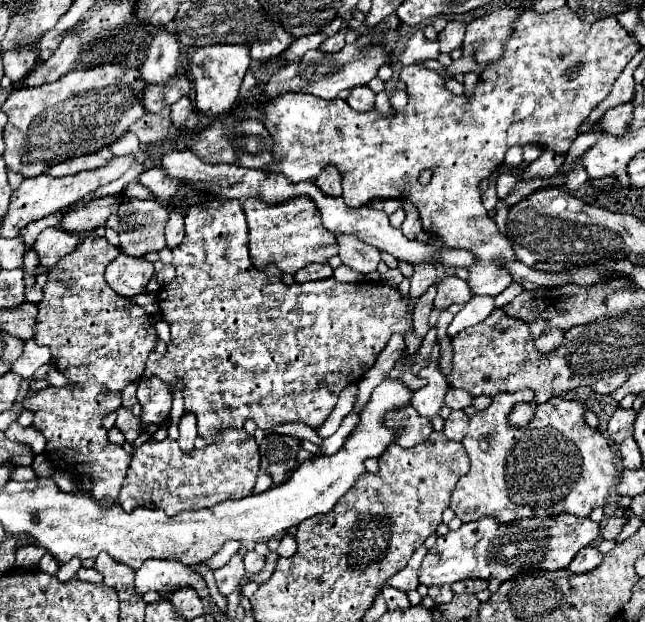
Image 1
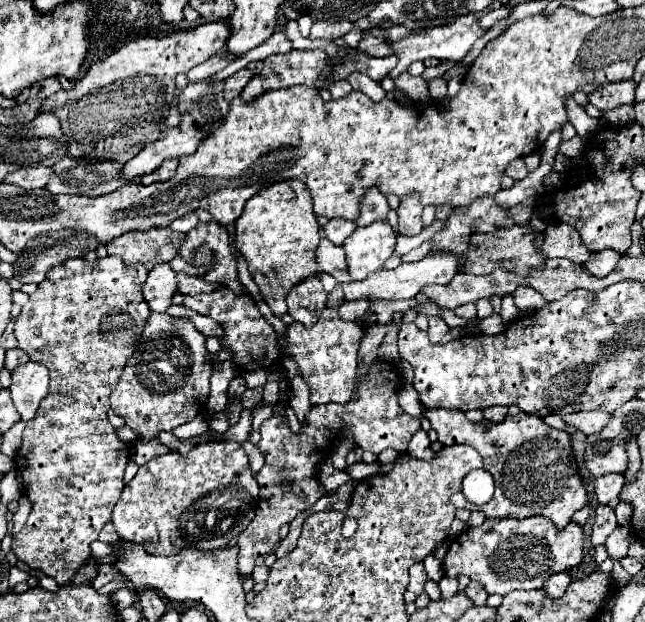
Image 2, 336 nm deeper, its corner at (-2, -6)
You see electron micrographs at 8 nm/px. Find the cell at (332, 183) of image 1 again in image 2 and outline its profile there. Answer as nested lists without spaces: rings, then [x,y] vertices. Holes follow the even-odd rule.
[[[333,219],[325,223],[325,237],[335,243],[335,245],[343,245],[343,241],[355,231],[355,221],[345,221],[345,219]]]

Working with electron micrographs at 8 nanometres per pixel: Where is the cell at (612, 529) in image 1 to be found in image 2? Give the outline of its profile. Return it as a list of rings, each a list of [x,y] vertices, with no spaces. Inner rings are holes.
[[[597,505],[597,509],[595,509],[595,523],[593,523],[591,533],[592,545],[594,547],[604,545],[615,527],[618,527],[618,523],[613,509],[609,505]]]

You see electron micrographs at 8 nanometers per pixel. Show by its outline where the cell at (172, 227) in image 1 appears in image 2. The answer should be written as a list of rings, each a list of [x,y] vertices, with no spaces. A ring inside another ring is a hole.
[[[187,213],[187,215],[179,217],[179,219],[175,219],[169,227],[171,227],[171,229],[177,229],[177,231],[191,231],[191,229],[197,227],[197,223],[199,223],[197,215],[195,215],[195,213]]]

